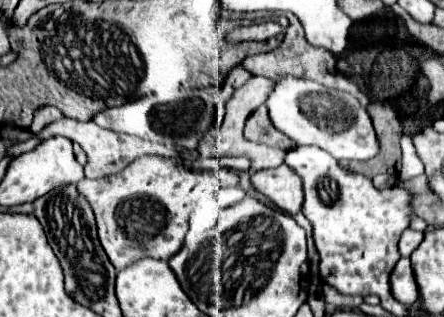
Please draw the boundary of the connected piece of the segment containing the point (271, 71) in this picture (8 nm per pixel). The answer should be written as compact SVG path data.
M290 19L290 27L286 29L286 35L284 35L284 41L280 43L280 47L276 47L274 51L268 51L268 53L260 53L260 55L250 55L244 59L242 63L248 71L252 71L254 75L262 75L262 77L268 77L268 79L282 79L282 77L298 77L298 79L312 79L324 87L330 87L330 89L338 89L338 91L348 91L352 93L364 107L370 103L368 97L352 83L348 81L342 73L338 73L336 69L336 57L324 49L316 49L312 47L306 37L304 37L304 29L300 25L298 19Z

